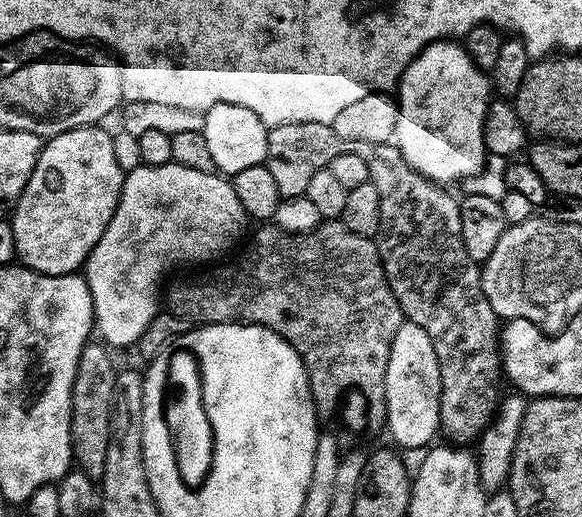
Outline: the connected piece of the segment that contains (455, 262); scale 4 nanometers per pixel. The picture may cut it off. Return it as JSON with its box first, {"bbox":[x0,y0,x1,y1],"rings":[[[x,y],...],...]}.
{"bbox":[263,121,500,445],"rings":[[[302,121],[301,123],[291,123],[290,125],[278,125],[271,128],[268,133],[268,144],[266,145],[266,157],[263,166],[270,169],[270,174],[274,176],[274,181],[278,184],[278,193],[281,200],[298,199],[306,193],[306,185],[310,185],[310,181],[314,178],[314,173],[318,173],[323,167],[328,167],[330,161],[334,161],[334,157],[338,157],[338,153],[358,153],[358,157],[362,157],[362,161],[366,161],[366,165],[372,174],[371,183],[380,191],[382,197],[382,221],[380,222],[380,233],[378,236],[378,246],[380,249],[380,260],[384,266],[384,272],[388,278],[390,289],[394,293],[394,297],[400,306],[400,312],[404,314],[407,322],[418,325],[422,329],[426,329],[426,333],[430,337],[430,341],[434,341],[434,353],[438,353],[438,365],[440,366],[440,431],[445,435],[445,440],[451,441],[456,445],[464,445],[467,439],[475,440],[483,435],[484,430],[488,428],[488,424],[492,422],[497,414],[496,401],[498,405],[498,395],[496,399],[496,373],[500,371],[500,359],[498,356],[498,316],[494,313],[494,309],[490,305],[490,301],[484,295],[482,289],[482,281],[480,280],[481,268],[478,266],[477,260],[470,257],[470,253],[466,253],[466,245],[462,241],[462,221],[460,220],[460,204],[457,196],[452,196],[451,190],[445,189],[441,184],[433,183],[426,176],[420,175],[410,166],[402,157],[402,153],[396,148],[395,142],[390,143],[371,143],[370,141],[346,141],[342,137],[338,137],[338,133],[334,133],[334,129],[330,123],[311,123],[310,121]]]}

